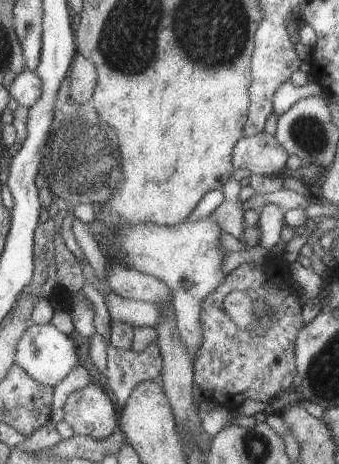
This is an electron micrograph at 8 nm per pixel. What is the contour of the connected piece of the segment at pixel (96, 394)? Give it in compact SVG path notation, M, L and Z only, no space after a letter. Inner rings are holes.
M87 384L71 392L62 407L63 420L70 425L74 436L88 436L92 439L104 439L116 428L118 420L110 399L100 386Z

